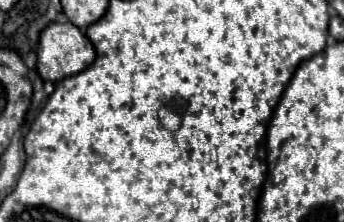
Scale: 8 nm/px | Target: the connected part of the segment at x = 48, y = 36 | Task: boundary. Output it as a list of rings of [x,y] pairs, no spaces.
[[[71,22],[65,24],[51,24],[41,32],[39,38],[39,48],[37,48],[37,72],[43,80],[51,80],[51,82],[61,82],[67,76],[79,74],[83,72],[87,66],[93,64],[95,60],[95,48],[93,44],[87,40],[87,36]]]

